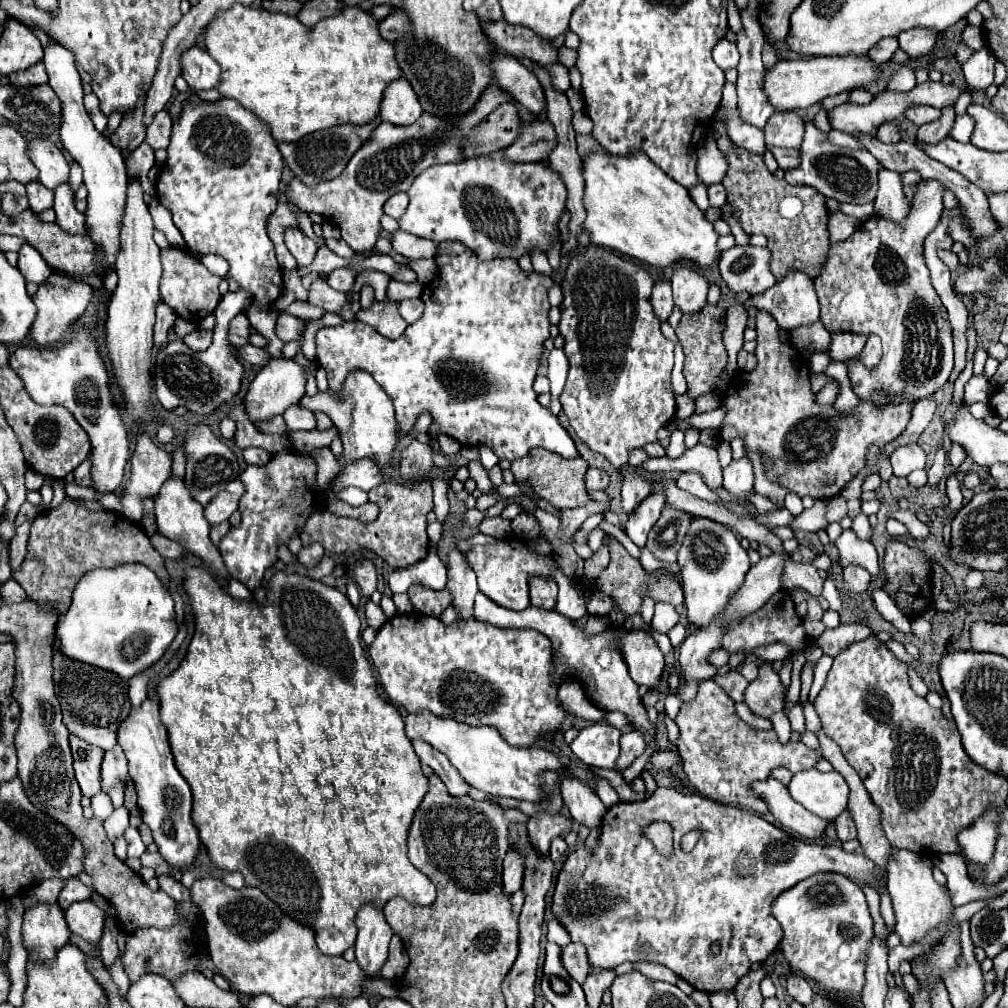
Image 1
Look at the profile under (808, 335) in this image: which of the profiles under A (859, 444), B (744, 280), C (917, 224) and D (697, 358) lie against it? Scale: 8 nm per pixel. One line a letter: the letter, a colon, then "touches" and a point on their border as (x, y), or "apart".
A: touches (794, 345)
B: apart
C: touches (824, 327)
D: apart

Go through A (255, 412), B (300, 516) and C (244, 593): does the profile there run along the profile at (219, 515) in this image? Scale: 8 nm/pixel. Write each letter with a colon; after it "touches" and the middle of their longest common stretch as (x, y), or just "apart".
A: apart
B: touches (243, 492)
C: apart

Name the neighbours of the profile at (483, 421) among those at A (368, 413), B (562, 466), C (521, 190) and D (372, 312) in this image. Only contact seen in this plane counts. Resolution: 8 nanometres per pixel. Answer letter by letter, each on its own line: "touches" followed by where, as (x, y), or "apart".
A: touches (381, 389)
B: touches (546, 450)
C: touches (473, 254)
D: touches (379, 332)

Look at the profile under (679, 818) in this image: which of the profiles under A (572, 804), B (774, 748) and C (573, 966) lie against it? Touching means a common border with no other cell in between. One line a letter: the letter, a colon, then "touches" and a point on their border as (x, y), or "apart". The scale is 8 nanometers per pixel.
A: touches (603, 817)
B: touches (726, 804)
C: touches (586, 950)

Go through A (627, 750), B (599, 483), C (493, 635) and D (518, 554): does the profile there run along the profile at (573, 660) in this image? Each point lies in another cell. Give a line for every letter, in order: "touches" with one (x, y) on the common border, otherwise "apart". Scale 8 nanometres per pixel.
A: touches (641, 733)
B: apart
C: touches (531, 629)
D: touches (500, 605)

